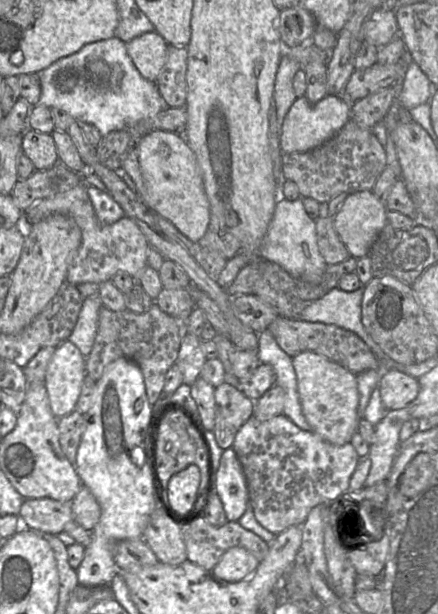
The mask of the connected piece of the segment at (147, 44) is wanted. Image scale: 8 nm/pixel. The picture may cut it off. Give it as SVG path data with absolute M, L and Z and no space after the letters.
M155 31L142 34L126 43L127 53L141 76L156 82L165 65L167 42Z

